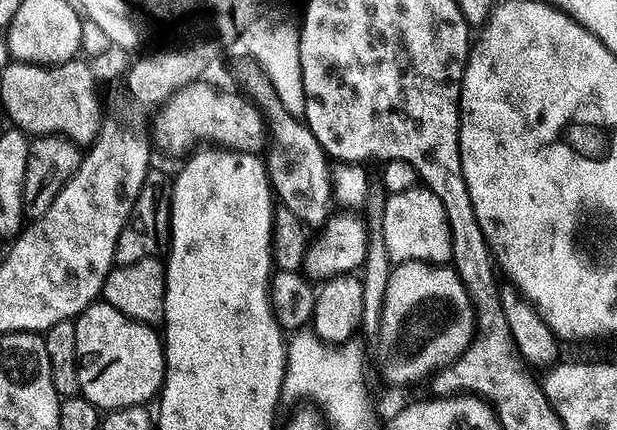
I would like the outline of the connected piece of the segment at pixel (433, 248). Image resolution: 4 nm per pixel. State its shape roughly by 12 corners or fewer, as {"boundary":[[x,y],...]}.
{"boundary":[[423,186],[391,193],[378,231],[393,263],[447,265],[445,207]]}

